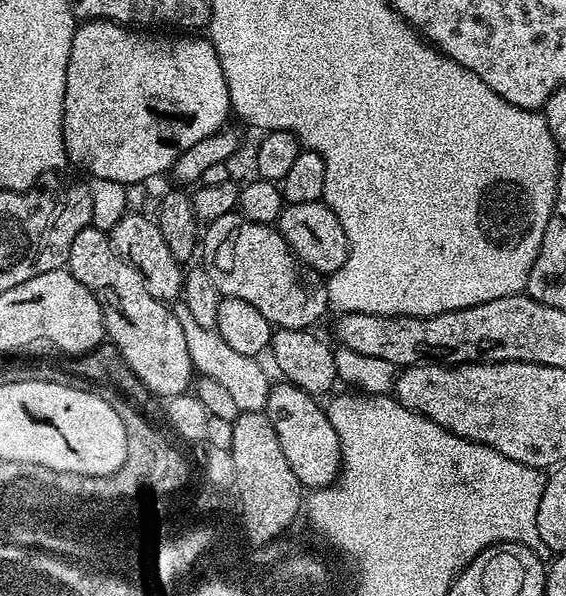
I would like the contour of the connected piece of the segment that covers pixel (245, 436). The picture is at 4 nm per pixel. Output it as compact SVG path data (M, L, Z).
M264 411L260 413L240 413L233 422L233 434L231 435L231 447L229 453L234 460L235 465L235 477L234 486L240 491L241 497L244 502L244 518L245 525L248 525L249 533L252 534L256 541L265 541L265 538L269 538L277 533L277 530L283 527L290 527L294 524L293 520L297 517L297 512L302 512L303 509L303 486L301 480L295 475L295 471L291 471L291 463L287 463L287 455L283 455L283 447L279 447L279 435L275 435L275 427L271 427L271 419L266 415Z

